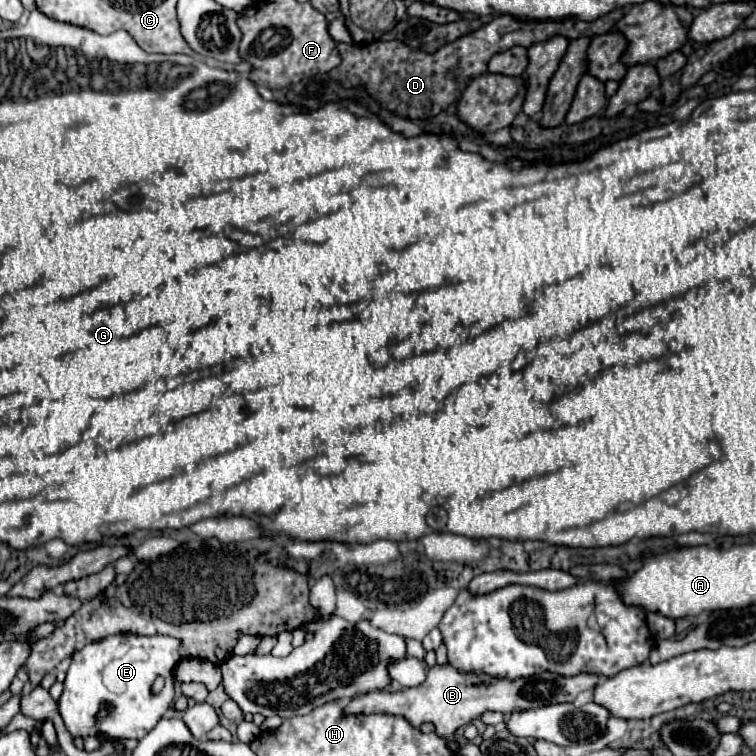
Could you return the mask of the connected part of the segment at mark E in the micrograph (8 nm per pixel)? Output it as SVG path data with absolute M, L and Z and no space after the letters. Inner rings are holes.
M124 633L124 635L106 637L102 641L94 641L94 643L86 645L84 649L80 649L78 653L74 653L72 665L66 673L64 693L62 693L62 699L58 701L58 711L64 719L64 725L70 731L70 735L86 737L86 735L100 733L108 739L122 739L122 737L142 739L146 733L150 733L150 729L154 729L154 725L160 721L164 711L170 709L175 700L173 672L174 665L180 661L178 647L180 647L180 643L176 643L168 635L146 637L146 635ZM158 675L164 677L166 685L158 695L150 695L150 687ZM102 707L106 707L110 713L104 719L98 719L98 713Z

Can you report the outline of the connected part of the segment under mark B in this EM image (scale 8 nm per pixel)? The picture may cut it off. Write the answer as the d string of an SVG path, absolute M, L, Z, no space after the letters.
M450 663L434 665L428 669L428 677L422 685L414 689L402 689L396 693L388 691L370 691L362 697L356 697L346 703L346 713L390 713L400 715L408 719L414 727L420 727L422 723L432 723L436 729L434 733L442 739L446 739L448 747L460 755L458 743L454 739L454 733L472 723L474 719L480 719L486 711L500 711L504 715L510 715L518 709L536 709L542 705L554 705L554 703L566 703L574 701L580 691L592 689L600 683L598 675L576 675L576 677L560 677L556 673L540 673L530 679L502 679L502 677L490 677L488 673L462 673L454 669Z

